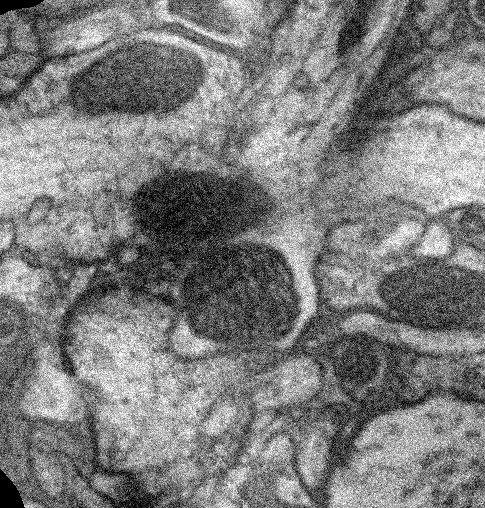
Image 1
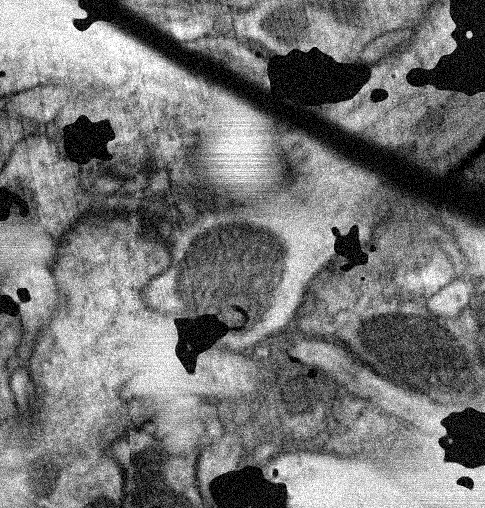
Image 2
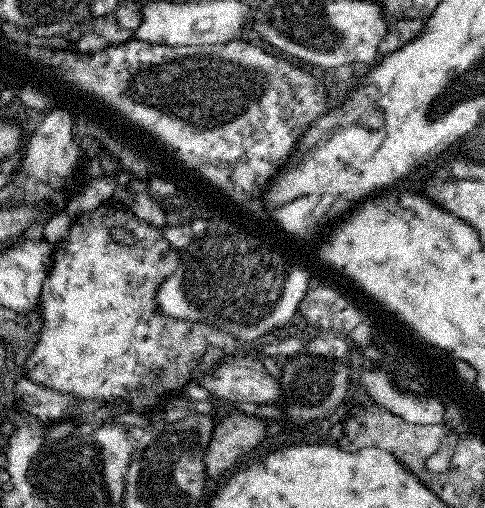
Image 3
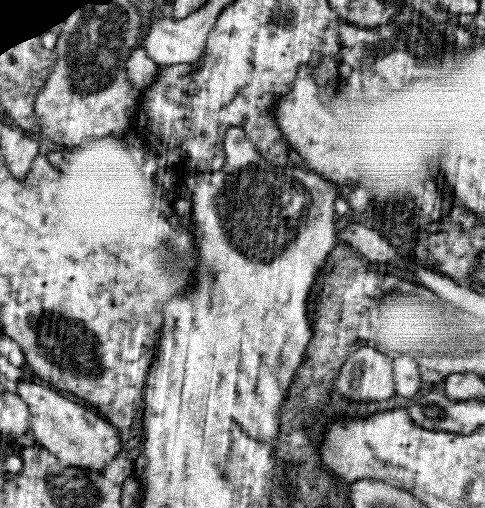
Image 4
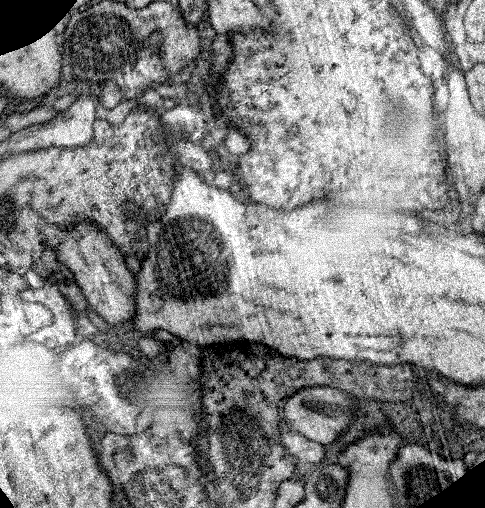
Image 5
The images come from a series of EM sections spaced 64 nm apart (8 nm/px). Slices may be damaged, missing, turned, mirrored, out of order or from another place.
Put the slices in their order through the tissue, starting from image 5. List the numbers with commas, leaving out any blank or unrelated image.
5, 4, 2, 1, 3

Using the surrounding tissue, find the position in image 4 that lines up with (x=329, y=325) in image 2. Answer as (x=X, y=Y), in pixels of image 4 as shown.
(x=357, y=271)

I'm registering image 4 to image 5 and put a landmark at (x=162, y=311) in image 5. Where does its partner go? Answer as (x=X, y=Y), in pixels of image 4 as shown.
(x=319, y=198)

